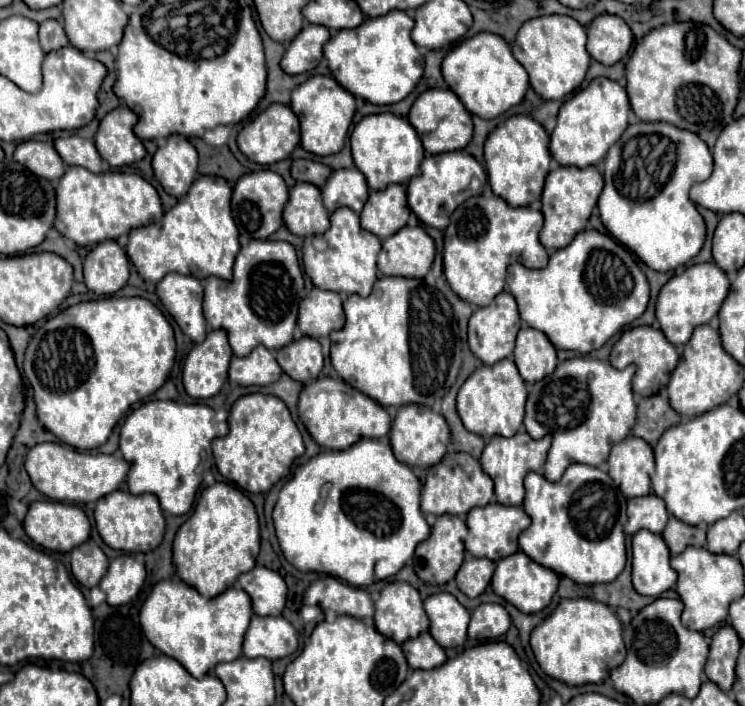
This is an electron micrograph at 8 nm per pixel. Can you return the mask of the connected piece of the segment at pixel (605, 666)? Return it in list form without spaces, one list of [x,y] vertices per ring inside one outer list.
[[[566,598],[556,610],[532,630],[530,646],[544,674],[568,686],[596,684],[624,662],[626,648],[618,616],[602,602],[590,598]]]

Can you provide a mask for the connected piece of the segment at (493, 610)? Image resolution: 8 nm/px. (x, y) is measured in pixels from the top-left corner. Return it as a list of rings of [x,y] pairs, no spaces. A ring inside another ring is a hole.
[[[480,604],[470,618],[468,638],[478,642],[498,640],[510,628],[510,616],[500,604]]]

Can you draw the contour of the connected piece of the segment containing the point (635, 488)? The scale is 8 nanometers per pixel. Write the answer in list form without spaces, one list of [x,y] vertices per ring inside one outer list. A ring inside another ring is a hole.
[[[628,436],[610,450],[608,474],[626,498],[644,496],[650,492],[650,476],[654,474],[652,448],[636,436]]]

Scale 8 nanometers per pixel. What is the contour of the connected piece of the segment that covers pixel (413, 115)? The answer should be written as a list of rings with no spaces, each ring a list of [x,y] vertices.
[[[432,88],[432,90],[426,90],[424,94],[420,94],[416,98],[416,102],[412,104],[408,120],[416,128],[420,140],[424,144],[424,150],[428,154],[442,154],[442,152],[452,152],[452,150],[464,150],[466,144],[472,138],[472,116],[464,108],[460,98],[456,98],[456,94],[452,90]]]

